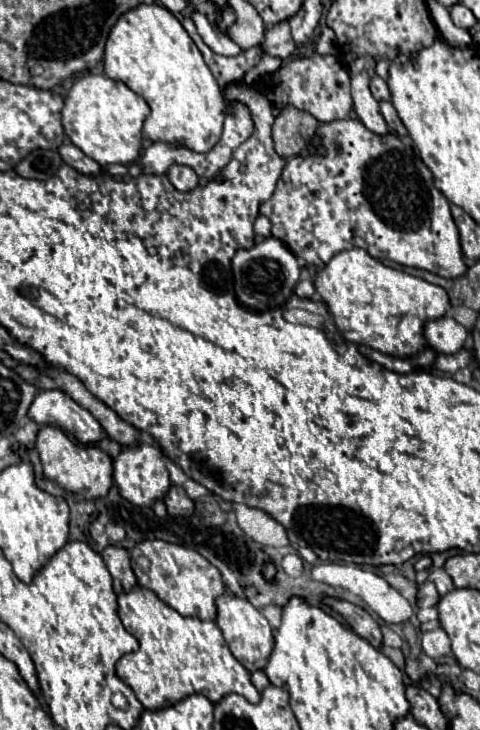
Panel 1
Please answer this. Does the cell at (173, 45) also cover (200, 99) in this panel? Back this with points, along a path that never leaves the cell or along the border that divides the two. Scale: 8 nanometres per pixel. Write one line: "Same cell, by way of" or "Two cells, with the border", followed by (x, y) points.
Same cell, by way of (187, 75)

